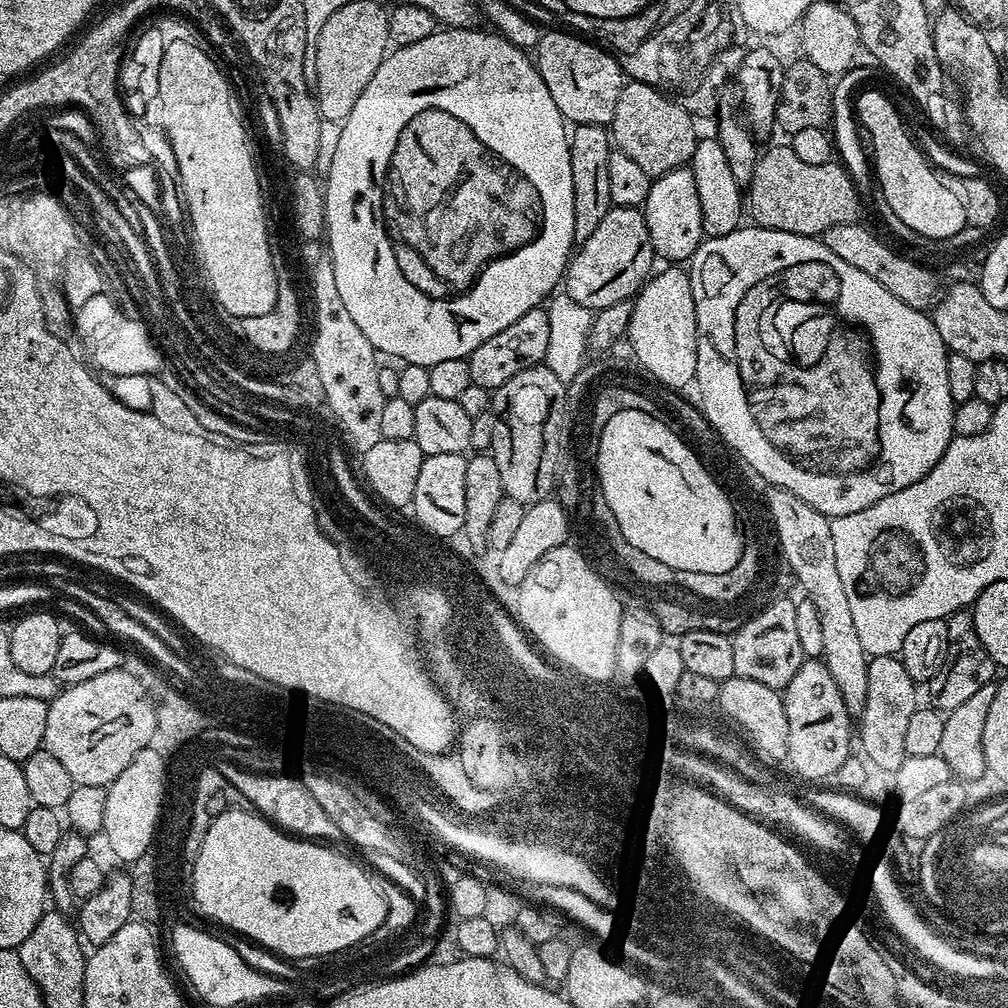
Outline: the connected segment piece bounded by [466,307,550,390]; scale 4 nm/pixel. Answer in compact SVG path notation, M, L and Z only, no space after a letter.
M543 307L531 308L518 322L510 322L506 330L498 330L494 338L486 338L482 346L478 346L466 357L470 366L470 378L474 384L495 390L501 388L514 374L522 374L522 370L532 368L535 364L545 363L550 346L550 318Z

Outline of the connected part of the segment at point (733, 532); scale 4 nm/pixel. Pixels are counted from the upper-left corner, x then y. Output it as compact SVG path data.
M624 410L608 423L608 432L602 433L600 456L594 462L600 475L599 495L609 502L630 548L642 550L650 554L650 558L658 558L675 572L726 574L726 570L734 570L742 547L742 528L737 523L729 493L720 489L717 477L700 461L695 447L691 443L688 445L657 416L652 414L646 420L640 410Z

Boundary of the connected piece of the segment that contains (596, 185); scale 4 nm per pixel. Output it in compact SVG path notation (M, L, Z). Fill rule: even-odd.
M598 124L575 125L570 134L569 150L570 178L574 178L574 241L582 245L614 206L606 170L606 166L610 166L609 154L612 151L609 131Z

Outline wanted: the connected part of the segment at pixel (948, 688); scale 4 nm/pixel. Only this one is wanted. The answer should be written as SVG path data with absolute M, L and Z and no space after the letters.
M971 611L953 612L947 617L947 622L948 645L944 661L938 674L934 674L934 678L926 685L927 703L941 714L958 710L962 702L970 699L981 686L993 683L998 676L998 665L990 658L990 654L986 654L986 646L982 646L982 638L978 638L978 630L974 630Z

